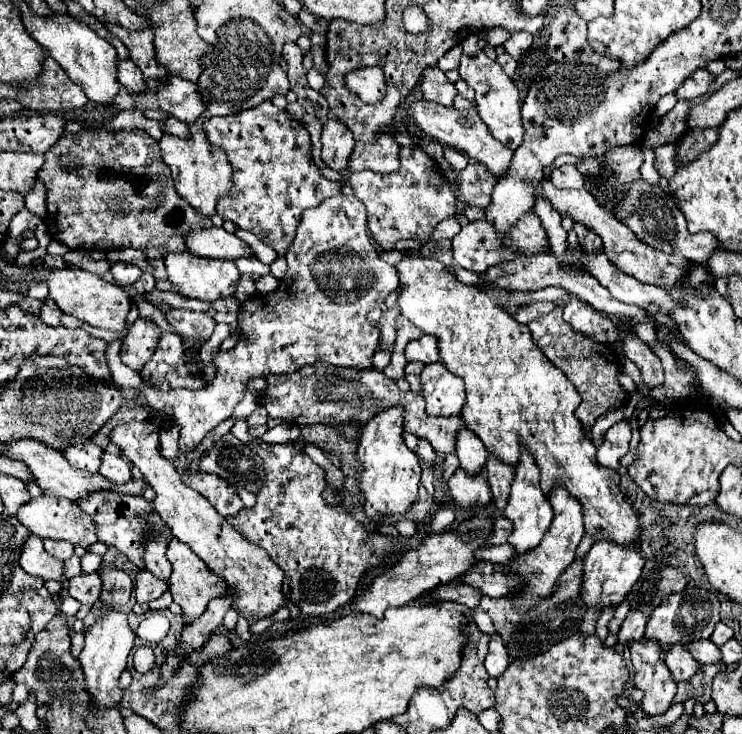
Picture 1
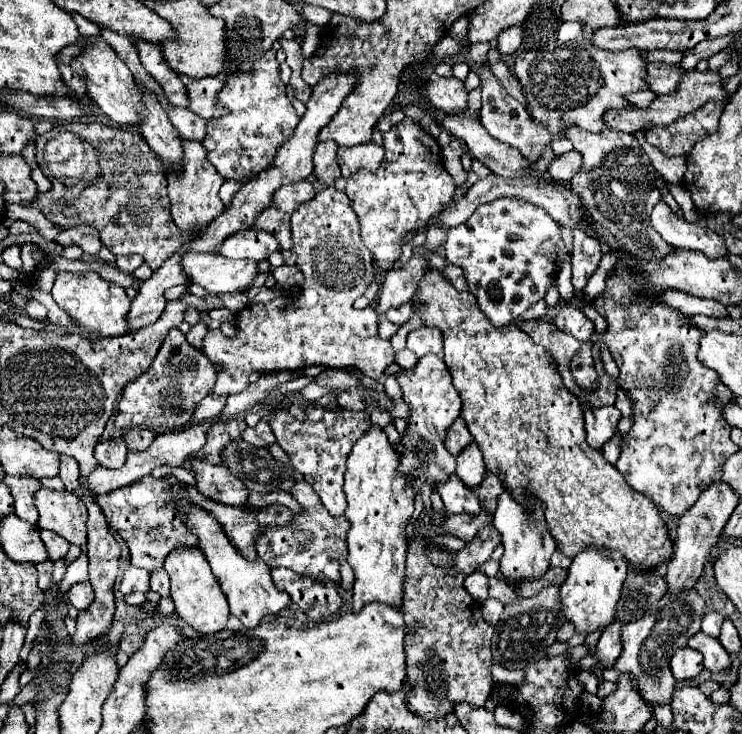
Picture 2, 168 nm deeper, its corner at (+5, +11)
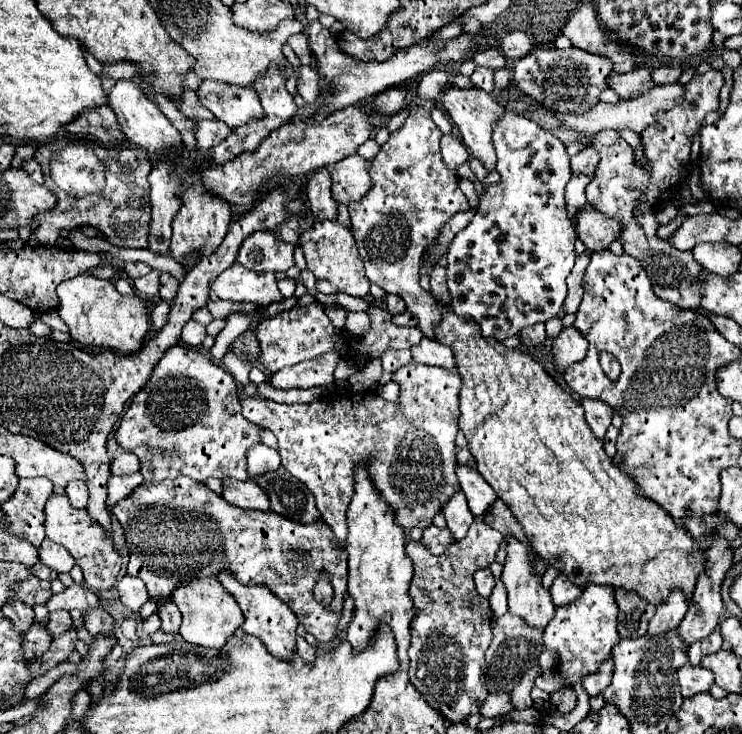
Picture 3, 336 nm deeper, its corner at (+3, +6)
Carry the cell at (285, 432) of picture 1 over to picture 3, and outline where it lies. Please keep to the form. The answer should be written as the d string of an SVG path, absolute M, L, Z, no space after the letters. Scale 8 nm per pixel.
M255 443L253 449L247 451L249 477L263 475L267 471L275 471L279 467L279 453L263 443Z

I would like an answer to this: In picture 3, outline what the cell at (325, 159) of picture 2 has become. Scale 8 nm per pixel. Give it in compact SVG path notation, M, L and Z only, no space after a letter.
M327 167L315 169L315 173L311 173L305 185L305 195L309 201L309 209L317 219L337 217L337 201L331 195L331 177Z

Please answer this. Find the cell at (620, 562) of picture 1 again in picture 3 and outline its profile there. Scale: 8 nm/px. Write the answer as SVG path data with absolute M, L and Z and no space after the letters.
M587 583L581 591L581 597L573 603L555 609L555 617L545 627L543 637L543 645L559 653L557 669L565 675L567 685L575 685L575 681L579 681L583 675L597 669L601 661L611 657L615 641L619 641L615 589L611 589L609 585L595 583Z

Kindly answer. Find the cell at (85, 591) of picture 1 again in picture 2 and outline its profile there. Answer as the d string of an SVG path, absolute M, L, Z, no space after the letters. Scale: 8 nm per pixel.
M75 584L69 590L69 602L71 606L75 606L79 612L85 612L85 608L89 608L89 604L93 602L93 588L91 584Z

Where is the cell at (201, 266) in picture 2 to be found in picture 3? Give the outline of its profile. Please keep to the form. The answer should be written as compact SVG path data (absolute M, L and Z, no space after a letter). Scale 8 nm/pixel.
M233 263L229 269L219 273L209 287L219 299L237 303L251 301L257 305L269 305L283 299L273 273L255 273L239 263Z

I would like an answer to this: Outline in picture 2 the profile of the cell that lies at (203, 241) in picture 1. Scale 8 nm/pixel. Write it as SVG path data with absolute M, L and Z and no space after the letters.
M243 230L237 232L233 236L229 236L219 252L227 258L247 258L247 260L267 260L269 254L273 252L281 252L281 246L277 244L277 240L273 236L269 236L269 232L265 230Z

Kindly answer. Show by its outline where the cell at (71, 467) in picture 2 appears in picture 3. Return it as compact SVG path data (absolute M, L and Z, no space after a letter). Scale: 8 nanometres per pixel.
M71 481L67 487L65 487L65 493L71 501L73 507L79 507L83 509L87 505L87 487L83 481Z

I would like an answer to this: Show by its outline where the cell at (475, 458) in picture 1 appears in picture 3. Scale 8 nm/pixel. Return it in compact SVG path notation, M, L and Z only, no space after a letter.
M467 465L457 467L457 477L461 483L461 489L467 497L469 509L475 517L481 517L489 505L497 499L497 493L493 491L493 487L481 477L481 473L477 469L471 469Z

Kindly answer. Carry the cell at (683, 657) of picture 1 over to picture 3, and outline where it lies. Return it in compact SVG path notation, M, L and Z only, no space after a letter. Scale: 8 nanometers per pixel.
M681 665L677 669L679 675L679 685L681 685L681 695L683 697L693 697L695 693L709 691L709 687L715 683L713 673L701 665Z

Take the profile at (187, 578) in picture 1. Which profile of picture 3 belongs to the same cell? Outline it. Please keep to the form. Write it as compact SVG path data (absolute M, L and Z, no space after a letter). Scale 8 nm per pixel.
M215 575L181 583L173 591L171 599L175 601L175 605L179 607L179 611L183 615L183 623L181 623L179 633L187 643L219 649L227 643L227 639L235 633L235 629L243 625L243 615L241 615L237 601L221 587L221 583L217 581Z

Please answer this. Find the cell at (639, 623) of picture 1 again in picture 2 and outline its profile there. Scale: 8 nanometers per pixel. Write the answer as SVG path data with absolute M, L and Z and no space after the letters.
M615 622L609 628L605 628L605 632L599 638L595 654L581 658L581 662L579 662L581 668L593 670L593 664L605 664L607 668L615 664L615 660L621 654L621 626L623 626L623 622Z

